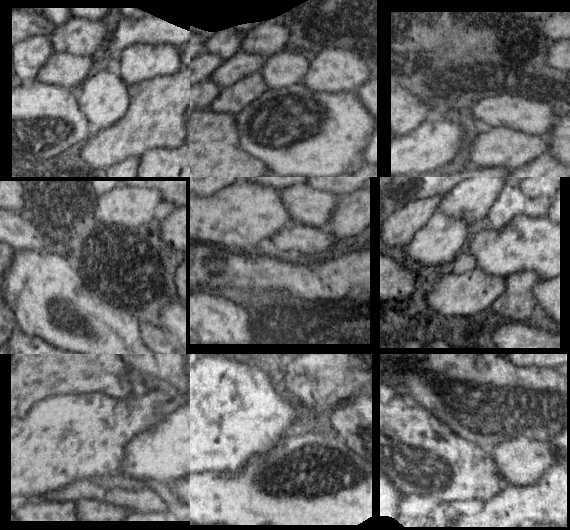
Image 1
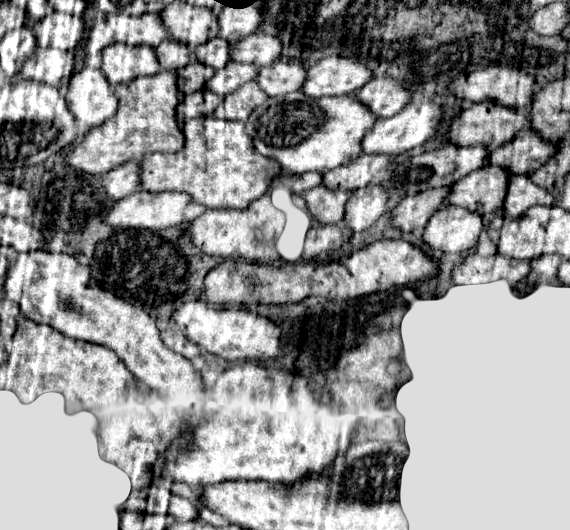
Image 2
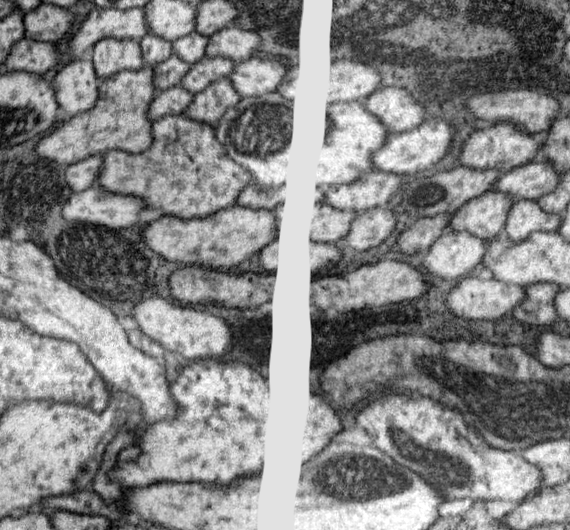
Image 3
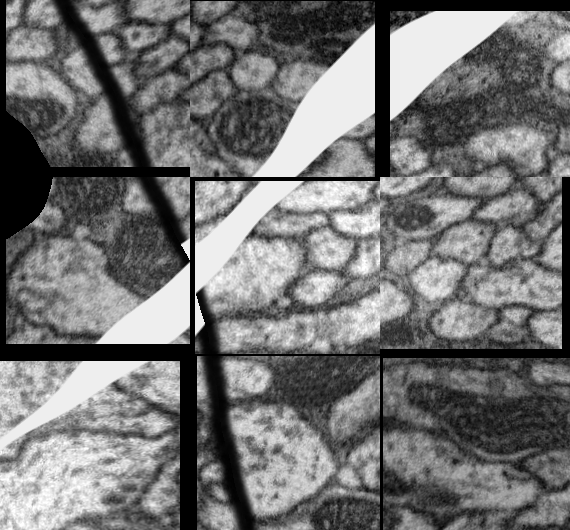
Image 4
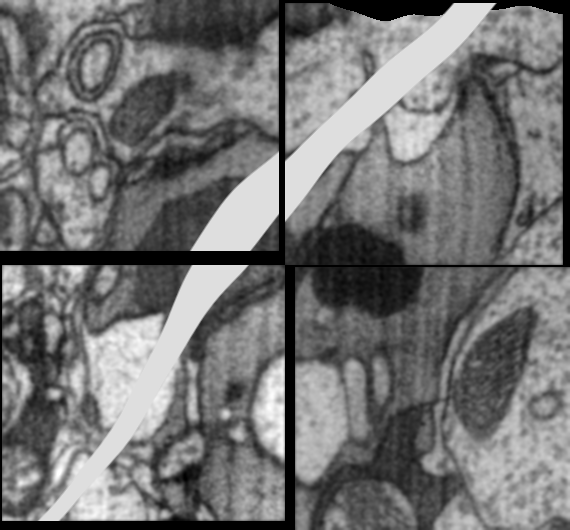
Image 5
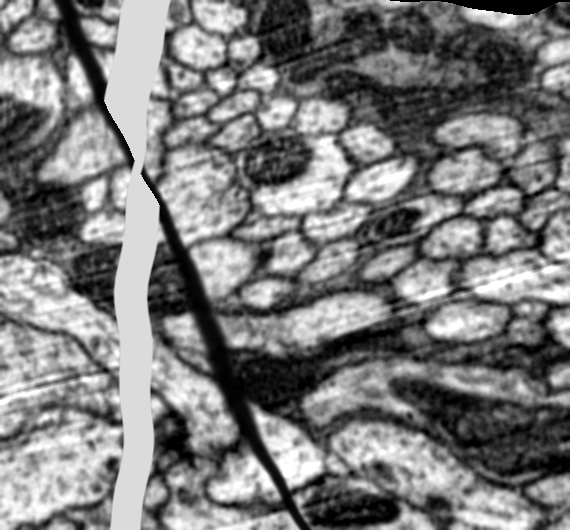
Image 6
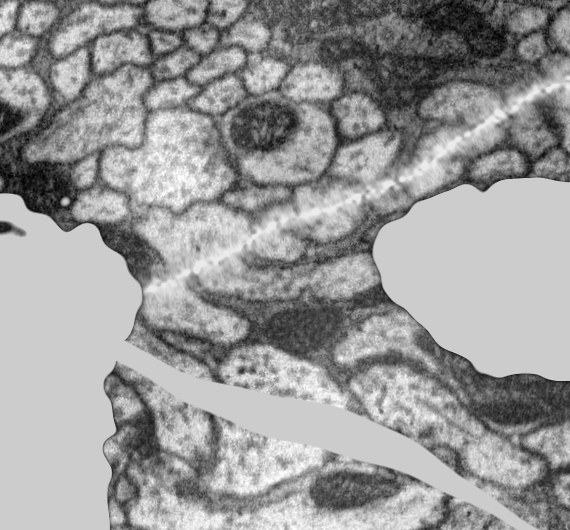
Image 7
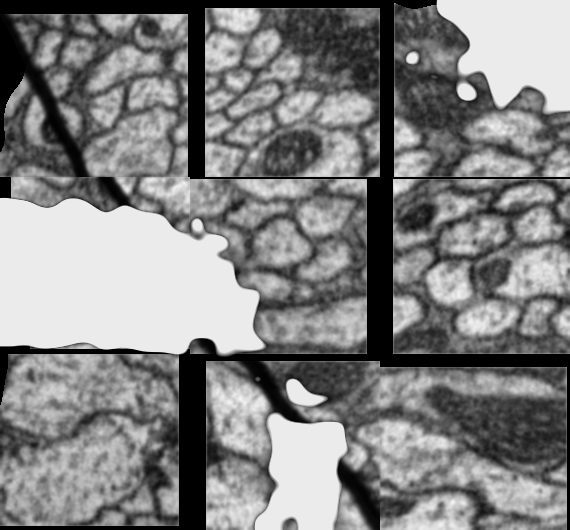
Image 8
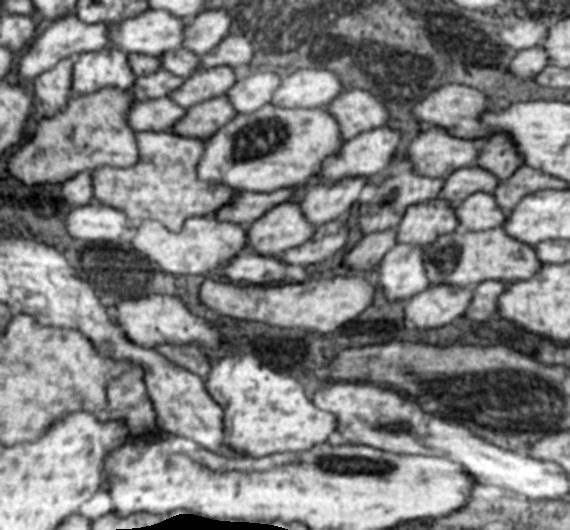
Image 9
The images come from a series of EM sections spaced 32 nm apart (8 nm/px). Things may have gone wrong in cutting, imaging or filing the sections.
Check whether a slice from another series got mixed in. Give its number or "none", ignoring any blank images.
5

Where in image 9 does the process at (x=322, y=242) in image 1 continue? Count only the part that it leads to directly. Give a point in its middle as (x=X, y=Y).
(x=246, y=268)

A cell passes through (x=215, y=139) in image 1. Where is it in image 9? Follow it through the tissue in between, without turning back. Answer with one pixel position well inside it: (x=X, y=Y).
(x=165, y=189)

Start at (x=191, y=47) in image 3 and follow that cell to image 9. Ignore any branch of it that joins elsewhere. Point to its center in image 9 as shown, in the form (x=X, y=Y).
(x=182, y=63)

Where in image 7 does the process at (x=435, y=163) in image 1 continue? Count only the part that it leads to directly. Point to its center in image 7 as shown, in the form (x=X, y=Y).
(x=361, y=161)

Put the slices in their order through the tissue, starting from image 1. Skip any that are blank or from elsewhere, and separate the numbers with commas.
1, 2, 3, 4, 6, 7, 8, 9

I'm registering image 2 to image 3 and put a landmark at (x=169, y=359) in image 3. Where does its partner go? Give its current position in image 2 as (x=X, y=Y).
(x=209, y=361)

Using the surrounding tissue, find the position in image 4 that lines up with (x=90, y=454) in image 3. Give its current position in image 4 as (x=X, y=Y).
(x=138, y=473)

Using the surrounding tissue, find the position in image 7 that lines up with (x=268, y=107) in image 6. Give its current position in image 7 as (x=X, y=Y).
(x=260, y=66)

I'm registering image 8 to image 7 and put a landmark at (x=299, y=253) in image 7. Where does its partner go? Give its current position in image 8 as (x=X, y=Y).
(x=294, y=291)

